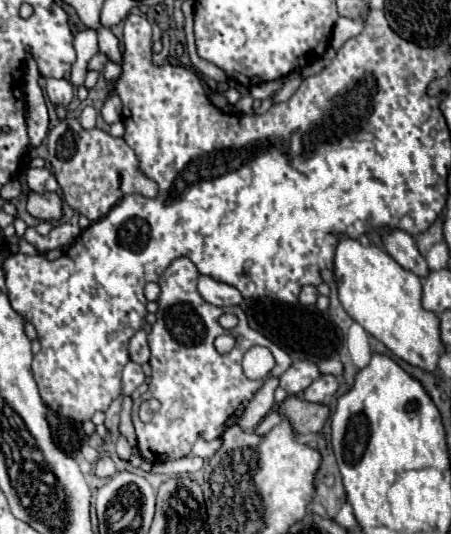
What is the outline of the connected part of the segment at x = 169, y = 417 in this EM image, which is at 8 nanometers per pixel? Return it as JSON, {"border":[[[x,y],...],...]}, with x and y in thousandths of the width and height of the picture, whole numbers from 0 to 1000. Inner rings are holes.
{"border":[[[395,483],[368,502],[368,509],[350,524],[355,554],[346,603],[328,625],[328,644],[337,655],[337,704],[328,734],[315,742],[315,749],[346,745],[355,753],[355,768],[337,779],[328,794],[315,794],[306,787],[306,760],[297,760],[293,768],[293,787],[306,816],[306,843],[328,865],[408,858],[412,846],[421,846],[426,831],[439,824],[439,816],[452,816],[452,824],[466,828],[475,820],[488,820],[501,801],[519,798],[519,787],[537,779],[550,749],[585,719],[585,712],[550,712],[541,704],[537,667],[545,655],[554,655],[559,648],[599,652],[612,670],[603,704],[621,704],[647,682],[643,667],[634,667],[625,652],[616,652],[590,629],[550,610],[545,588],[532,573],[483,577],[452,566],[452,558],[435,543],[435,521],[439,502],[430,498],[430,491],[417,483]],[[497,584],[519,584],[532,596],[523,614],[497,618],[483,607],[483,596]],[[492,625],[528,633],[510,663],[483,663],[483,655],[475,652],[475,637]]]}

